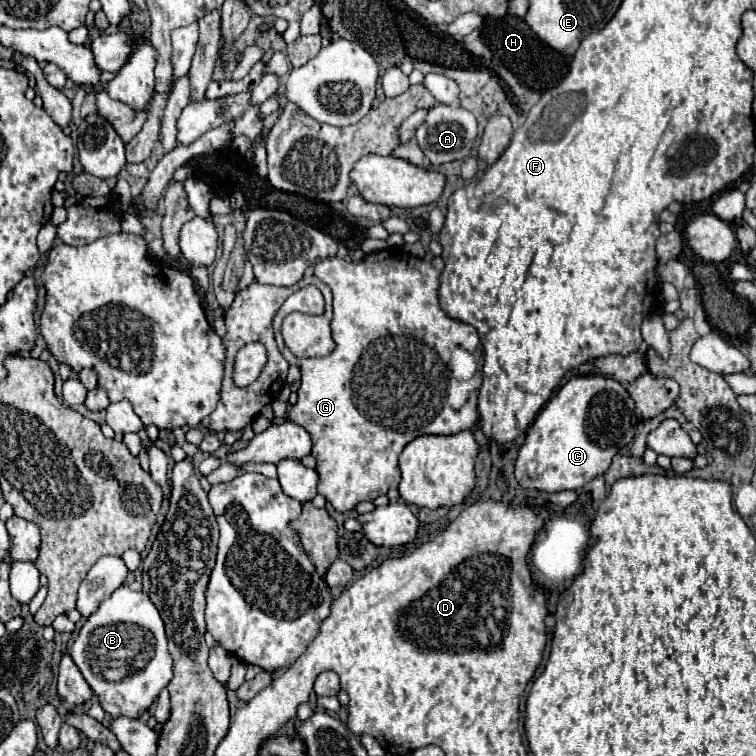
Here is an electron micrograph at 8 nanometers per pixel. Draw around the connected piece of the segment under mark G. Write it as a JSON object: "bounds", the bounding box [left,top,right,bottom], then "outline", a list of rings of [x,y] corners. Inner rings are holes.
{"bounds":[273,250,483,514],"outline":[[[381,250],[381,252],[373,252],[369,256],[365,256],[363,262],[359,264],[353,264],[353,262],[345,262],[341,258],[325,258],[325,260],[319,260],[317,266],[315,266],[315,276],[319,276],[333,292],[333,322],[331,322],[331,328],[333,328],[333,340],[337,344],[337,348],[325,356],[325,358],[293,358],[291,350],[285,346],[283,338],[281,338],[281,322],[285,318],[285,310],[281,306],[281,310],[275,314],[275,320],[273,320],[273,328],[275,328],[275,340],[279,344],[279,350],[281,354],[287,358],[289,364],[299,364],[301,366],[301,386],[299,386],[299,398],[297,398],[297,404],[291,406],[287,418],[293,420],[295,424],[303,426],[311,438],[313,438],[313,450],[311,454],[315,456],[317,460],[317,474],[319,474],[319,486],[317,486],[317,492],[321,496],[325,496],[327,502],[331,502],[331,506],[341,512],[341,514],[347,514],[347,512],[353,512],[355,506],[359,502],[365,502],[365,500],[375,500],[377,496],[381,494],[387,494],[389,488],[397,488],[399,480],[401,480],[401,472],[397,468],[397,460],[399,460],[399,454],[401,450],[417,436],[421,434],[457,434],[461,430],[467,430],[467,428],[473,428],[475,422],[479,420],[479,412],[477,412],[477,392],[479,392],[479,386],[481,386],[481,372],[475,374],[473,380],[469,382],[459,382],[455,380],[453,376],[449,378],[449,370],[447,370],[447,362],[449,362],[449,350],[453,348],[465,348],[469,352],[475,352],[477,350],[477,358],[483,356],[483,346],[481,346],[481,340],[479,340],[479,334],[477,330],[471,326],[471,324],[465,324],[465,322],[459,322],[455,318],[449,318],[447,312],[439,306],[439,276],[443,272],[443,260],[441,258],[433,258],[433,262],[423,262],[419,258],[413,258],[409,256],[409,252],[405,250]],[[429,340],[453,340],[451,346],[447,344],[445,348],[439,348],[439,344],[431,344],[433,350],[447,350],[447,354],[433,354],[431,352],[431,360],[429,360]],[[429,366],[431,366],[431,392],[433,392],[433,398],[435,398],[435,404],[437,406],[429,406]]]}

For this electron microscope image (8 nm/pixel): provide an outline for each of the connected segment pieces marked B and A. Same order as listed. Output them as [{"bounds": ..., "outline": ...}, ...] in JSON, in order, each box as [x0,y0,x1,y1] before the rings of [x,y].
[{"bounds":[71,588,173,718],"outline":[[[117,588],[79,630],[71,658],[111,718],[139,718],[173,678],[165,624],[145,592]]]},{"bounds":[417,104,477,166],"outline":[[[435,104],[425,122],[419,126],[417,134],[417,144],[423,150],[423,154],[431,160],[433,166],[449,164],[453,160],[465,160],[471,154],[473,142],[477,138],[477,120],[473,112],[461,108],[461,106],[447,106],[447,104]]]}]

